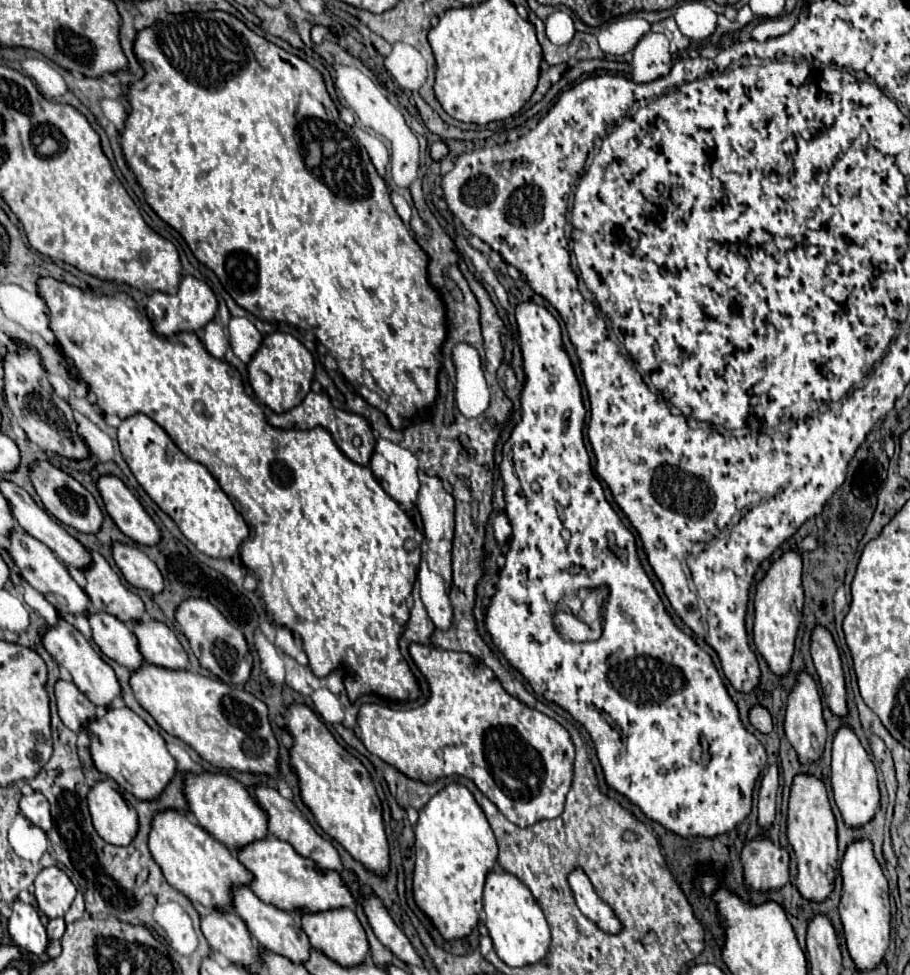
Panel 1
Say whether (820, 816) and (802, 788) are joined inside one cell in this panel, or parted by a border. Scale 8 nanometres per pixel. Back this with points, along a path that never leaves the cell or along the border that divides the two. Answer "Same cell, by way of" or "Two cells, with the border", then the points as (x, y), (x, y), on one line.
Same cell, by way of (809, 804)

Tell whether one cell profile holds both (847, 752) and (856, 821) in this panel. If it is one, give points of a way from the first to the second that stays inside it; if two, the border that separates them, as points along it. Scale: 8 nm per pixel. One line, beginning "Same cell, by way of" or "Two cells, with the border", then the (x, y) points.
Same cell, by way of (848, 786)

